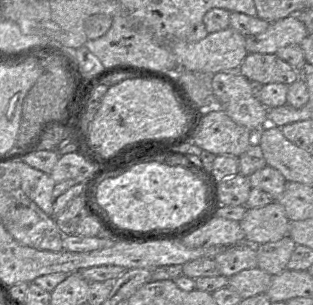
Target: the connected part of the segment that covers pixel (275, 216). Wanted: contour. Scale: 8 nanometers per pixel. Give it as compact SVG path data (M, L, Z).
M275 201L247 209L239 222L245 234L245 242L254 246L279 241L289 234L290 220L284 208Z

